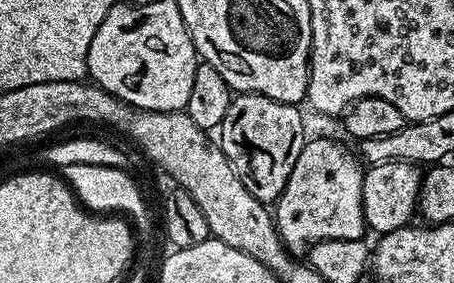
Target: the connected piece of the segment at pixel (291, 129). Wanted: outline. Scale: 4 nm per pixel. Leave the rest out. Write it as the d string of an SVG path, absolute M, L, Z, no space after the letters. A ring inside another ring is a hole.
M241 93L232 96L229 111L225 111L225 119L219 124L220 151L229 159L237 179L245 183L249 195L258 201L278 201L285 183L289 183L289 175L293 175L293 163L297 163L297 155L301 155L305 144L299 111L299 105L286 105L260 93Z

